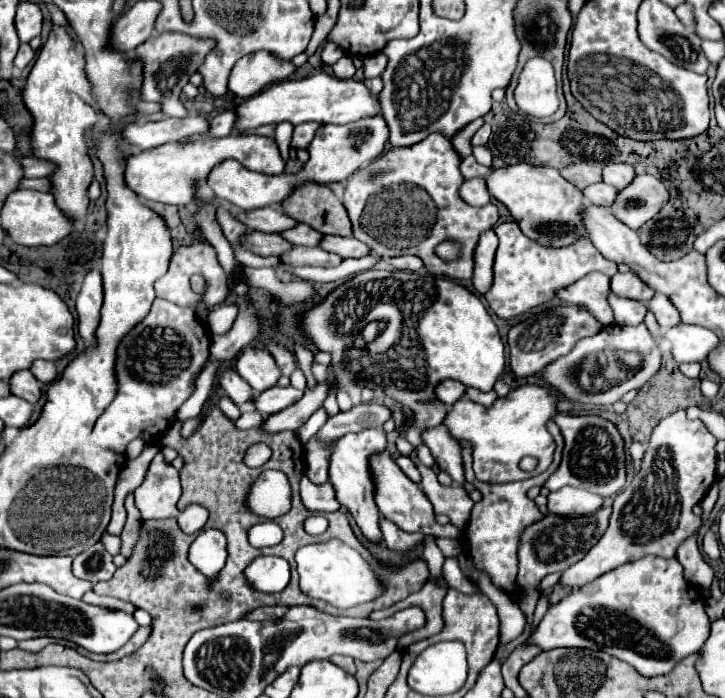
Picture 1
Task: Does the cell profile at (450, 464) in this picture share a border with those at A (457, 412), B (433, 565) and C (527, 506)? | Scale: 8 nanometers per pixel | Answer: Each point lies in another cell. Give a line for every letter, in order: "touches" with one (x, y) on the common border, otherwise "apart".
A: touches (450, 433)
B: apart
C: touches (462, 462)

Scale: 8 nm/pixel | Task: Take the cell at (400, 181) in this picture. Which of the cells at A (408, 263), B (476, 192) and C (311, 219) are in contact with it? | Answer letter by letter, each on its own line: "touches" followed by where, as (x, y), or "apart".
A: touches (413, 255)
B: touches (467, 202)
C: touches (347, 214)

